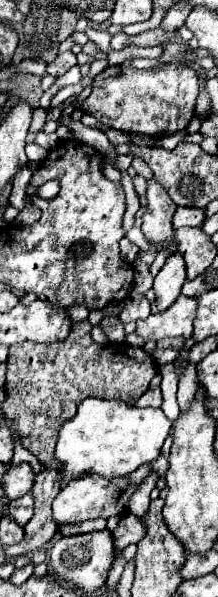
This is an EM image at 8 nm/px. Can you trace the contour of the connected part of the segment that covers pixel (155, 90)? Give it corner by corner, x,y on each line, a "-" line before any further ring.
159,65
147,71
135,67
107,67
93,79
93,91
85,101
73,101
77,109
93,115
105,127
145,133
145,135
169,135
187,127
195,115
195,99
199,93
197,73
187,65

